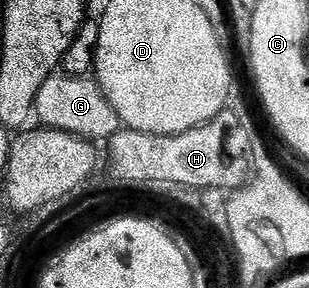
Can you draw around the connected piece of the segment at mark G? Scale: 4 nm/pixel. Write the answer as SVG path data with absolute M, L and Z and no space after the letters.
M49 77L47 83L39 87L35 117L46 129L61 129L65 133L73 133L76 137L83 137L94 143L108 142L110 137L120 133L123 128L115 107L111 107L107 95L103 95L96 80L89 77Z

